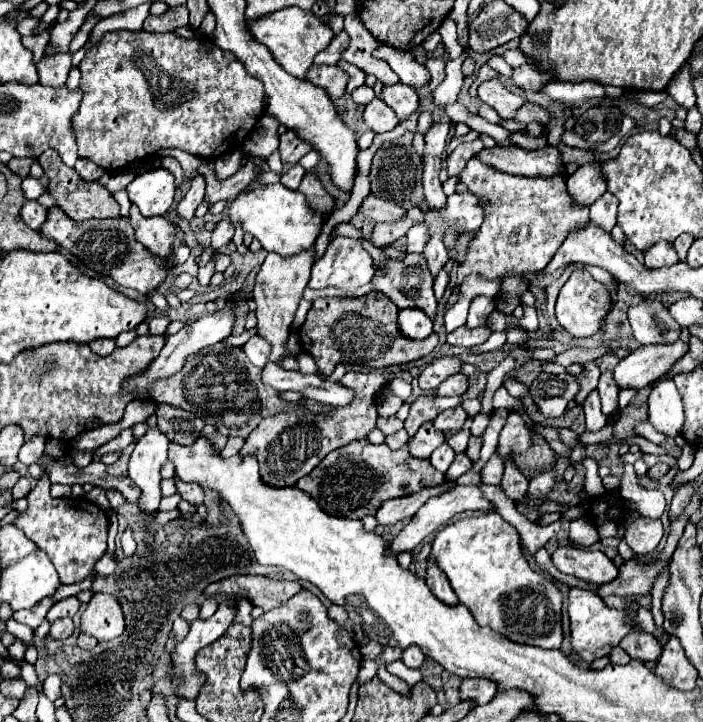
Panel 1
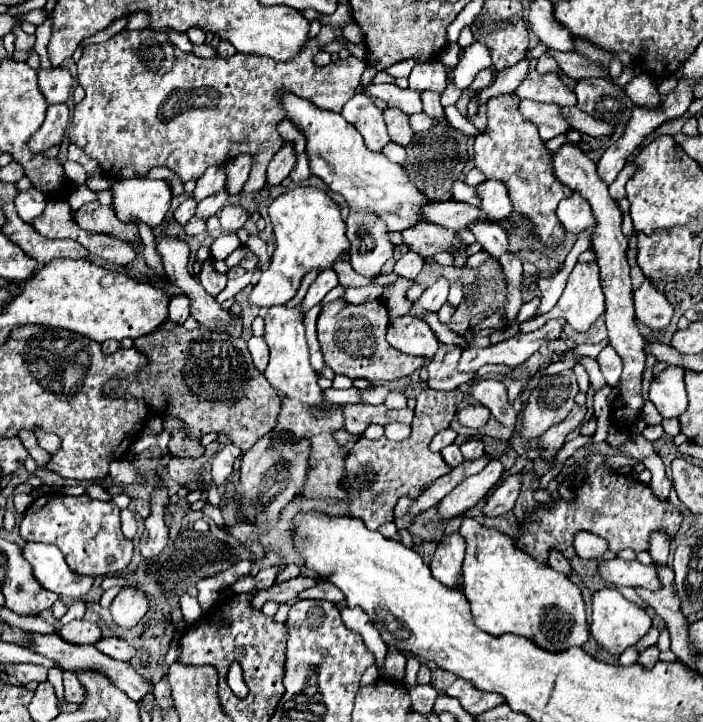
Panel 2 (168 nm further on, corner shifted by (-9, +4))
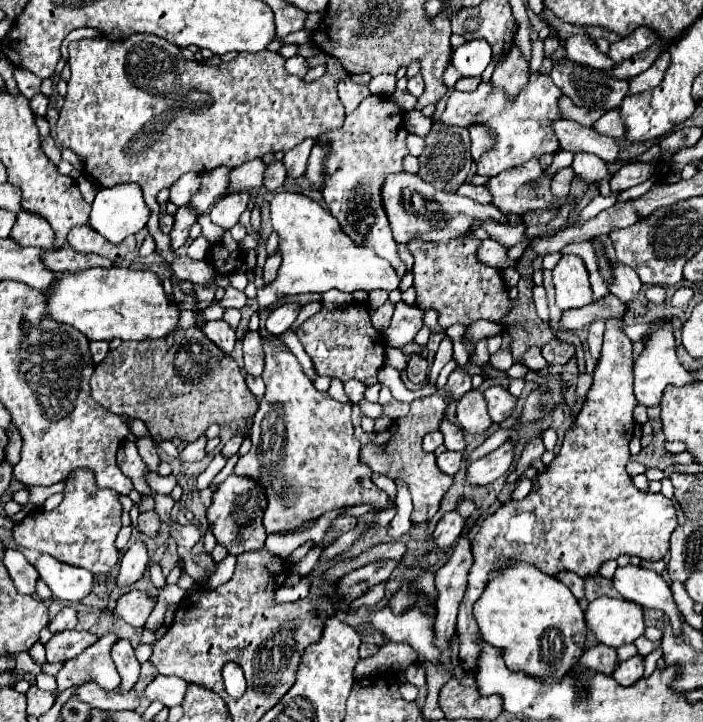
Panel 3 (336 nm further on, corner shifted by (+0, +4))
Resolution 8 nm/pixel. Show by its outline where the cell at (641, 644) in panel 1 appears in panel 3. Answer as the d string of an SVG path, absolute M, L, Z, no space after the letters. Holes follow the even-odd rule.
M636 654L636 656L620 662L618 670L612 676L616 676L616 680L620 680L622 686L630 686L636 680L640 680L642 674L644 674L644 656Z

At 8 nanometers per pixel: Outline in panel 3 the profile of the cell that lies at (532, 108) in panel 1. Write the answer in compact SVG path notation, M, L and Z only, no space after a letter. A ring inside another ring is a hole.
M612 110L606 112L600 120L596 120L596 126L592 126L596 132L604 134L604 136L612 136L612 138L622 138L624 136L624 124L620 120L620 112Z

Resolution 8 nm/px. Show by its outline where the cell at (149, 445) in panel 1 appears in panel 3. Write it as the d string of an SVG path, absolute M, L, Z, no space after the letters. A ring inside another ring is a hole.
M136 540L122 556L120 570L118 570L118 586L134 584L138 578L142 578L148 564L148 548L142 540Z

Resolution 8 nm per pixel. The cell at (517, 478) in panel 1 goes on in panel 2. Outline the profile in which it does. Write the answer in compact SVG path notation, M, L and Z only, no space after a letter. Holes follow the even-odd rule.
M479 380L477 384L473 384L471 394L477 402L481 402L483 406L487 406L491 410L491 414L507 428L513 430L517 424L517 412L513 408L513 404L509 404L507 400L507 388L503 382L499 380Z

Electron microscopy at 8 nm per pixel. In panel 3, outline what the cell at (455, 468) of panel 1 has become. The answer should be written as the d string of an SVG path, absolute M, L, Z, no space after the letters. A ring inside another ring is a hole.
M444 418L442 424L440 424L440 432L444 434L444 446L446 446L448 450L456 450L456 452L464 452L464 450L466 450L464 432L462 432L456 424L452 424L452 422L448 422L448 420Z

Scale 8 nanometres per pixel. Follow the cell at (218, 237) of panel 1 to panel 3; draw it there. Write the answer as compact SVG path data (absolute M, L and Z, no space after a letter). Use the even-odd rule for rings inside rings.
M234 192L234 194L226 194L224 198L220 198L210 210L212 222L224 230L230 230L232 226L238 224L240 214L246 210L248 198L250 198L248 192Z

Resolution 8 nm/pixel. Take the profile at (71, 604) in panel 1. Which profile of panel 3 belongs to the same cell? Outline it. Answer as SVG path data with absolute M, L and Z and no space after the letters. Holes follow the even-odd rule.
M62 608L52 620L50 620L50 632L60 632L60 630L72 630L76 626L76 608Z

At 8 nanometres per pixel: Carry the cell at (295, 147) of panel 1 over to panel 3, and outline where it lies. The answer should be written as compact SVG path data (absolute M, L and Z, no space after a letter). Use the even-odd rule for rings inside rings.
M260 158L250 160L248 164L242 164L240 168L234 168L230 172L228 192L232 192L232 190L260 190L264 184L266 168L268 166Z

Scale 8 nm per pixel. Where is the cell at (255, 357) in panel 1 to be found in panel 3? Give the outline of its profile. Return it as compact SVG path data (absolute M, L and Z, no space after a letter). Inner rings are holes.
M246 374L246 384L248 384L248 388L252 390L252 394L256 394L258 400L260 400L262 394L264 394L264 380L262 380L260 376L250 376L250 374Z

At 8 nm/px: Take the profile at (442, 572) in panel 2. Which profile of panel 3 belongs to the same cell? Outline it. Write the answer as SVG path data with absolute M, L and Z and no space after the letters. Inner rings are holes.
M456 510L444 514L444 516L440 518L434 534L432 534L436 548L438 548L438 550L448 550L448 548L456 542L458 534L462 532L464 522L466 522L466 518L462 518Z

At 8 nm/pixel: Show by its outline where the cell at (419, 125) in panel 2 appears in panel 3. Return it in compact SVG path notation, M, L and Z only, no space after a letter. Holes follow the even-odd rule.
M540 76L536 82L526 84L516 100L510 104L502 90L492 88L490 84L480 84L474 92L452 92L446 104L446 110L440 116L440 122L452 124L452 126L470 126L470 124L488 124L490 128L496 128L498 134L494 146L490 152L482 156L482 160L476 164L478 174L482 176L496 176L508 168L526 164L532 158L540 158L546 152L558 150L558 140L550 128L550 122L560 118L558 114L558 98L560 88L554 86L550 76Z

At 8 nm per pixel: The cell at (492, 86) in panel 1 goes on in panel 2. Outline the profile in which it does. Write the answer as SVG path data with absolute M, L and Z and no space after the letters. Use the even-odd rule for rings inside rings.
M521 98L519 110L523 116L533 120L537 124L541 138L547 142L559 134L567 134L571 130L569 122L561 116L561 106L557 104L541 104L541 102L529 102Z

